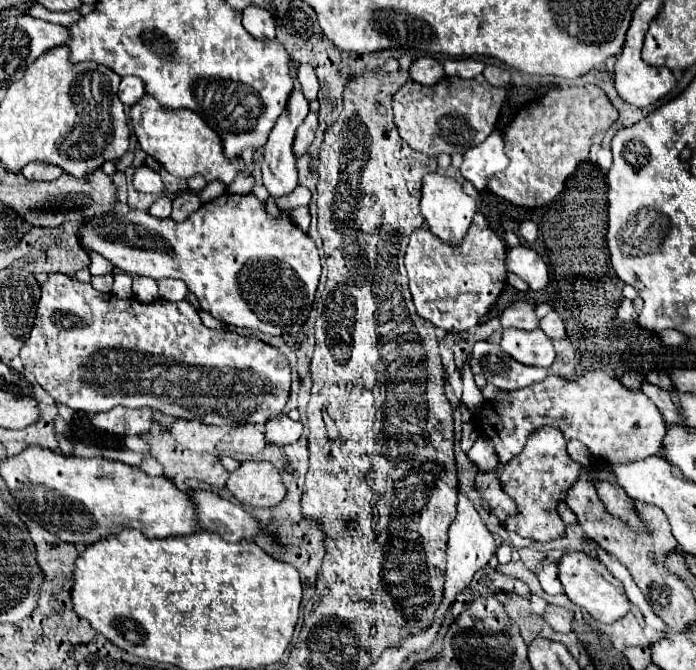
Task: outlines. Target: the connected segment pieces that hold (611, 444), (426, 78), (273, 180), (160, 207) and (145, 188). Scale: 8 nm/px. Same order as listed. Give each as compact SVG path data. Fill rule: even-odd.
M589 371L573 381L547 375L545 381L517 389L509 395L489 399L483 413L475 419L481 433L493 439L495 453L501 463L511 461L523 451L529 437L541 427L557 427L565 439L577 439L585 443L591 455L609 463L635 463L651 457L659 451L665 417L659 407L639 389L629 389L605 371ZM639 425L639 429L633 429Z
M419 57L411 65L409 75L411 75L413 81L417 81L421 85L433 85L433 83L437 83L437 81L441 81L445 77L443 65L433 57Z
M295 81L295 91L291 93L289 97L289 107L285 109L285 113L277 119L277 125L273 127L271 135L269 135L269 141L265 145L265 155L263 155L263 163L261 163L261 173L263 173L263 185L267 187L267 191L273 195L273 197L281 197L281 195L287 195L291 193L299 181L297 181L297 157L293 153L293 141L295 141L295 133L299 129L299 125L303 123L303 119L307 117L309 113L309 103L307 99L303 97L301 93L301 87L299 83Z
M159 197L159 199L151 205L149 213L151 213L153 217L161 217L161 219L169 217L169 215L171 215L171 199L169 199L169 197Z
M141 165L133 173L133 187L141 193L159 193L163 189L159 173L149 169L147 165Z

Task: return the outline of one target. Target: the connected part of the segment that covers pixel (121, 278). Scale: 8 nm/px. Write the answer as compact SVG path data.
M117 273L115 275L115 283L113 283L113 293L117 297L121 297L121 299L133 297L133 293L131 293L131 281L133 279L127 273Z

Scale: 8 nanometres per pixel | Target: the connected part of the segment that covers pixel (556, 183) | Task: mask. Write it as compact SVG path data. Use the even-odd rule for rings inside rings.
M597 85L561 87L545 93L539 101L521 109L505 129L505 153L511 163L503 173L487 179L487 189L519 207L537 209L549 205L565 189L569 175L583 161L589 161L591 145L601 143L617 117L615 107Z

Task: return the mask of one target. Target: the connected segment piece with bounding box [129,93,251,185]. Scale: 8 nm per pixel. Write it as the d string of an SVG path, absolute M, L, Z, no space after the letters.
M145 93L135 105L131 105L129 119L133 125L133 133L139 141L139 147L147 155L157 159L175 177L189 179L193 175L203 175L207 181L219 179L229 185L233 177L237 177L237 173L251 173L245 167L243 159L241 161L225 159L221 139L217 137L217 133L213 133L213 129L209 129L209 125L205 125L205 121L189 109L167 109L159 105L153 95Z

